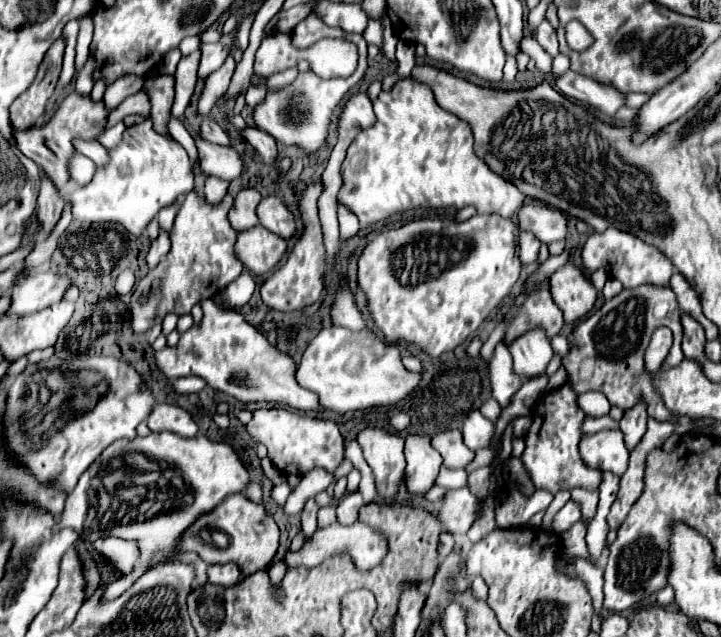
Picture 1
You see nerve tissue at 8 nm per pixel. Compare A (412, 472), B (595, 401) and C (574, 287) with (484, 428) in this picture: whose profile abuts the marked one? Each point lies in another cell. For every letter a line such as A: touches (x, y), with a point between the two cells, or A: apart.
A: apart
B: apart
C: apart

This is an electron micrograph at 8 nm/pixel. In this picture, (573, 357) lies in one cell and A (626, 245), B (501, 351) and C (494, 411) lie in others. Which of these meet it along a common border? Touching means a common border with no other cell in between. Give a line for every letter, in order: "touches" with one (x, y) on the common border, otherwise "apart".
A: touches (647, 284)
B: apart
C: apart

